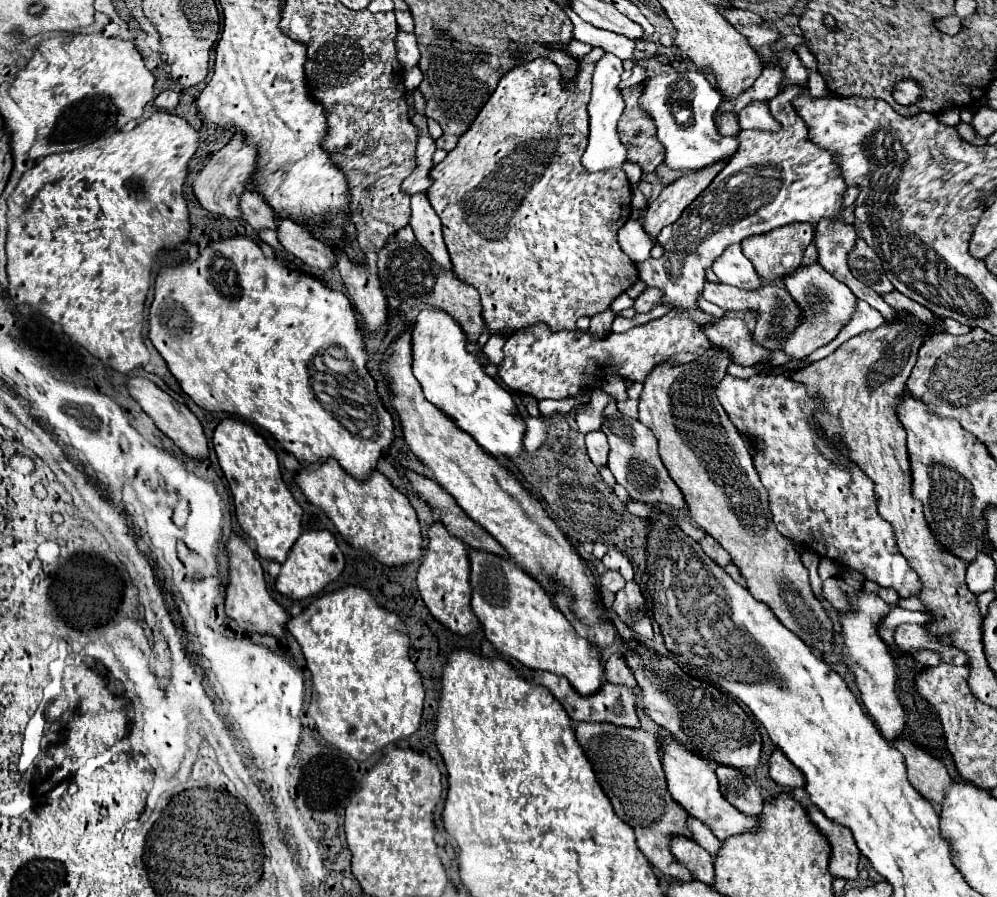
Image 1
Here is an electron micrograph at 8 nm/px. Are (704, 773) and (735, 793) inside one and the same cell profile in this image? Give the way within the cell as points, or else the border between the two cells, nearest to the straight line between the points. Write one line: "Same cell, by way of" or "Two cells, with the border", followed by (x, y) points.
Two cells, with the border (715, 766), (715, 773), (721, 789), (724, 791), (726, 800), (744, 814), (759, 816)

